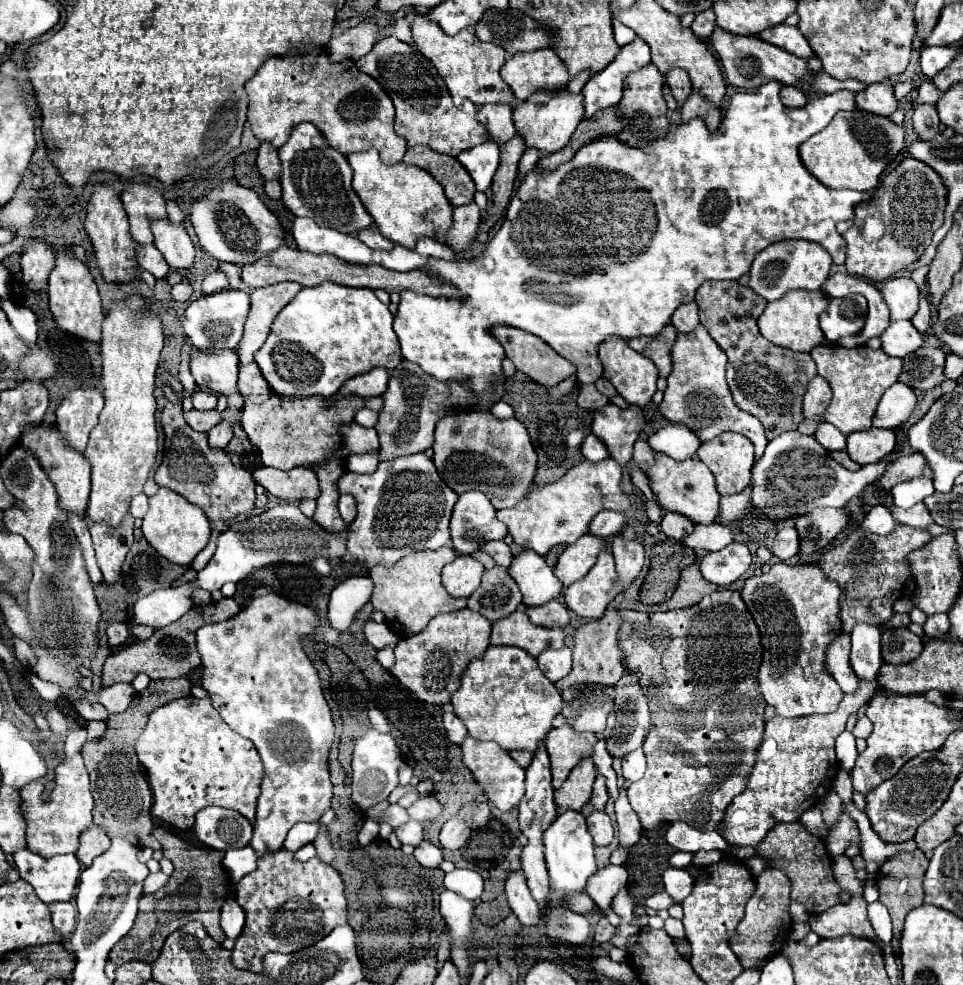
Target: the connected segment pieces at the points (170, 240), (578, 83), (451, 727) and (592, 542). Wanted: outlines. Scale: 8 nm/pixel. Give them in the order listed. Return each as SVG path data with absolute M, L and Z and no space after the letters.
M169 219L151 221L155 247L161 251L171 269L189 269L195 261L195 247L183 227L173 225Z
M583 71L583 73L575 75L575 77L571 79L571 83L567 85L567 91L569 91L569 93L579 93L579 91L583 89L583 85L589 81L589 77L591 77L591 75L589 75L587 71Z
M445 709L445 713L443 713L443 727L445 727L447 737L455 745L461 745L463 743L465 735L467 735L467 727L465 727L465 723L451 709Z
M587 533L579 537L573 545L567 545L567 549L559 555L559 561L555 565L555 575L559 577L563 589L567 589L571 583L583 579L587 571L595 565L599 551L605 549L605 541Z

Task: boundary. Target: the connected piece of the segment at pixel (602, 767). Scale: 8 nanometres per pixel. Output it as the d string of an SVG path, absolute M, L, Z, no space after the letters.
M597 741L597 743L595 743L595 747L593 747L593 757L591 757L591 759L593 759L593 763L597 765L599 773L607 779L609 795L611 795L613 799L617 799L617 797L619 797L619 789L617 789L617 775L615 775L613 767L611 767L613 757L607 753L607 749L605 749L605 741Z

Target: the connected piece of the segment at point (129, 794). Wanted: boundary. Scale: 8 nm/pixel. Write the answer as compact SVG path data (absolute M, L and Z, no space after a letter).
M177 677L177 679L163 679L163 681L151 681L149 687L141 693L137 693L127 707L127 711L111 715L107 719L107 731L95 739L83 745L83 759L85 767L91 775L91 791L95 799L95 809L93 809L93 821L107 831L109 837L123 837L129 839L131 843L139 847L149 847L149 849L159 849L159 841L153 837L153 817L151 817L151 787L145 777L145 771L137 759L135 753L135 741L143 733L149 713L155 711L157 707L189 697L191 693L191 683L187 677Z

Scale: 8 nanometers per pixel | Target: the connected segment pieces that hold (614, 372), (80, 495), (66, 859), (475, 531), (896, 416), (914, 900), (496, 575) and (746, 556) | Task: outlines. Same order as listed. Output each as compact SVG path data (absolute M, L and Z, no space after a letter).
M607 337L599 345L599 359L603 363L603 375L613 383L613 387L617 389L617 393L625 397L627 403L645 407L653 399L653 395L657 391L659 373L657 373L655 365L647 357L643 357L641 353L635 353L623 339L619 339L619 337Z
M43 425L25 427L19 447L25 447L27 451L31 451L35 455L35 459L43 465L43 471L49 475L49 479L53 481L53 485L57 489L59 505L69 513L85 517L85 509L87 509L87 501L89 501L89 493L91 493L91 463L85 459L85 455L69 449L69 445L67 445L67 441L63 441L63 435L59 433L59 429L43 427Z
M21 849L13 855L15 867L21 879L27 879L43 903L69 901L81 873L81 865L75 855L55 855L45 859L29 849Z
M467 491L459 495L451 515L451 543L455 551L471 555L481 543L503 539L505 535L507 527L495 517L495 509L483 493Z
M895 383L883 393L875 419L873 419L873 425L883 427L883 429L901 427L913 413L915 405L917 405L915 391L909 385Z
M915 849L911 853L897 853L893 855L891 859L887 859L883 863L883 867L879 869L877 873L877 887L879 887L879 901L889 909L891 913L891 921L893 921L893 933L899 935L901 929L903 929L903 921L905 921L905 915L911 911L911 909L917 909L919 905L923 905L923 875L927 871L927 865L929 865L929 859L923 855L923 851Z
M503 567L485 571L479 589L467 597L467 607L489 621L499 621L511 615L517 605L521 605L521 591Z
M731 543L719 551L707 553L701 563L701 573L709 583L729 587L751 567L751 553L743 543Z

